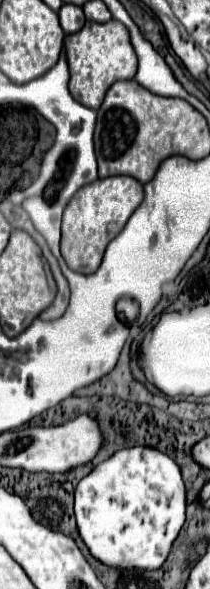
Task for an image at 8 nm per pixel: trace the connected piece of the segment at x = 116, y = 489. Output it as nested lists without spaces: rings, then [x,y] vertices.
[[[152,447],[120,449],[86,475],[74,491],[78,533],[90,555],[120,571],[158,571],[186,521],[186,487],[178,465]]]

